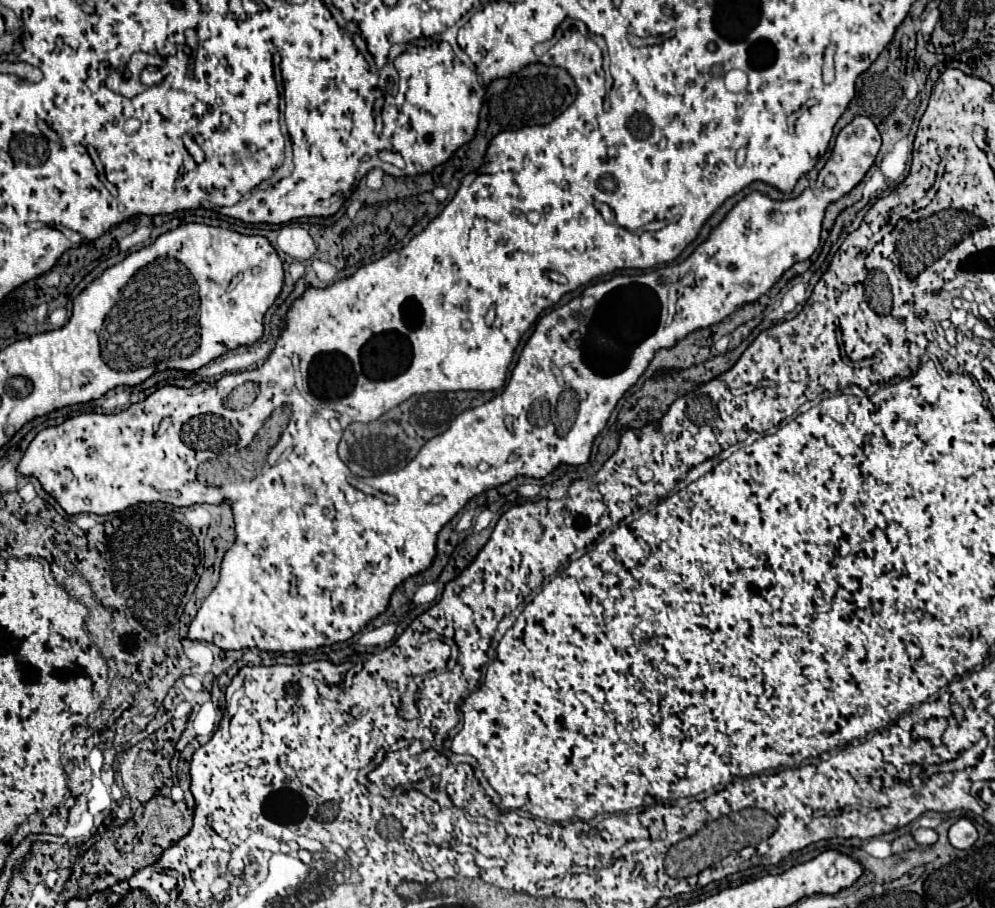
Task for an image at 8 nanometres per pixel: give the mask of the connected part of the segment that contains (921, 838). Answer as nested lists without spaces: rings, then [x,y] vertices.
[[[915,829],[913,831],[913,839],[919,843],[919,845],[933,845],[937,841],[937,833],[933,829]]]

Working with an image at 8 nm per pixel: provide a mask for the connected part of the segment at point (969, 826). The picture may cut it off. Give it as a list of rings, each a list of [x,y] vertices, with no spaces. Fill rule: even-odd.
[[[959,819],[949,827],[949,843],[955,849],[969,849],[977,841],[977,829],[969,819]]]

